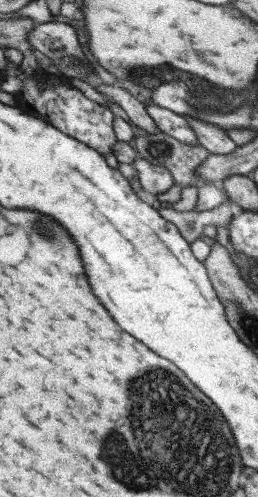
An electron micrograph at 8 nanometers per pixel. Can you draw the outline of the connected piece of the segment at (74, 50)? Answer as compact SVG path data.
M56 20L37 23L27 31L27 42L55 62L63 56L72 56L87 62L77 32L67 22Z

